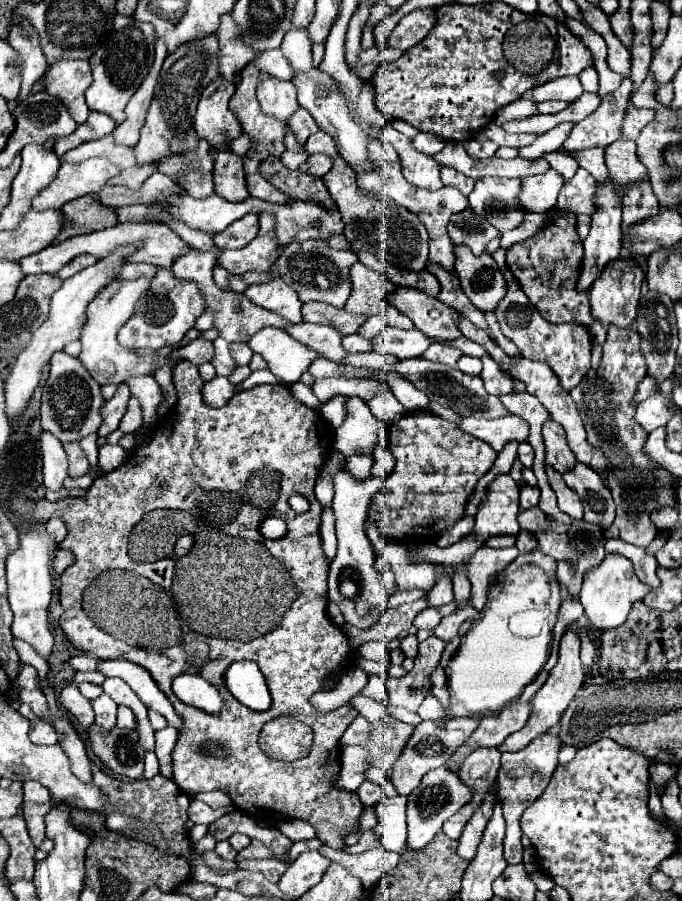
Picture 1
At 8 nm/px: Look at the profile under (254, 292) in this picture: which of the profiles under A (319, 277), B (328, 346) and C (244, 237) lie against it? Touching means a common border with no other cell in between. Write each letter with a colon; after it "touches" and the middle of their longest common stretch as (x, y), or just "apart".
A: touches (291, 287)
B: touches (295, 323)
C: apart

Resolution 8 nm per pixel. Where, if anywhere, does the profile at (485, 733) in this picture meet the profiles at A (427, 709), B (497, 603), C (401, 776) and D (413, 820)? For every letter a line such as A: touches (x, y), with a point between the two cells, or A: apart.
A: apart
B: touches (508, 704)
C: touches (463, 743)
D: touches (450, 768)

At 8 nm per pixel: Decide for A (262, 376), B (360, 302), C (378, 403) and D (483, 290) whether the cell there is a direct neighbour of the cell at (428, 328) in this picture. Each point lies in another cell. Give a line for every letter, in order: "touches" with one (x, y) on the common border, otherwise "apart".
A: apart
B: touches (388, 300)
C: apart
D: apart

